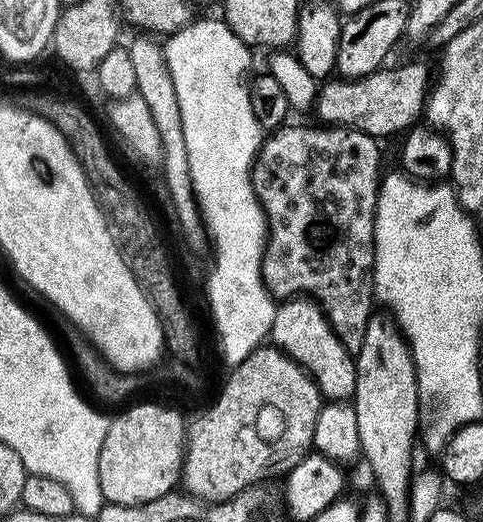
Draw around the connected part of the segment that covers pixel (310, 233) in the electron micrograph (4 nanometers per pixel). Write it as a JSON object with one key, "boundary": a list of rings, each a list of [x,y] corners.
{"boundary":[[[286,123],[279,129],[272,130],[262,140],[257,160],[253,162],[253,186],[257,192],[259,203],[265,212],[267,222],[267,240],[265,254],[261,260],[261,274],[270,293],[277,299],[288,299],[298,295],[308,295],[321,306],[329,326],[339,335],[339,339],[347,347],[347,351],[356,354],[363,347],[363,335],[367,331],[367,323],[374,316],[375,294],[373,291],[373,260],[375,259],[375,219],[377,218],[377,191],[383,177],[381,169],[381,149],[378,138],[367,135],[358,129],[346,129],[344,125],[331,125],[312,129],[309,125],[293,125]]]}

